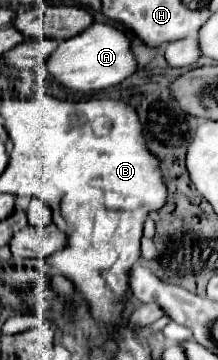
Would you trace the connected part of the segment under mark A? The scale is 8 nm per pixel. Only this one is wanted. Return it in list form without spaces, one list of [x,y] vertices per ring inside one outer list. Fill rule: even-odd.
[[[94,23],[82,35],[62,41],[58,45],[58,51],[54,51],[54,57],[46,61],[46,69],[62,85],[74,91],[106,89],[122,83],[126,77],[130,77],[138,69],[138,61],[130,45],[132,45],[132,39],[128,31],[110,23]]]

